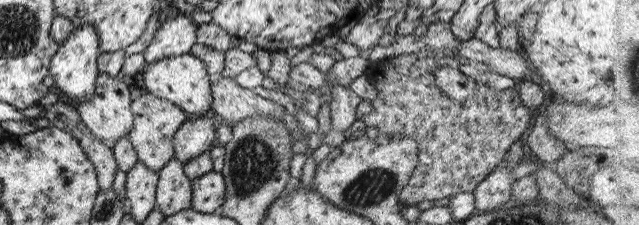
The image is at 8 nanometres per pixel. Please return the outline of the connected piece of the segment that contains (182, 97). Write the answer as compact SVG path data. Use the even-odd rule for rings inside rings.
M190 52L147 63L142 66L140 74L148 93L171 102L189 117L204 115L213 102L205 65Z

